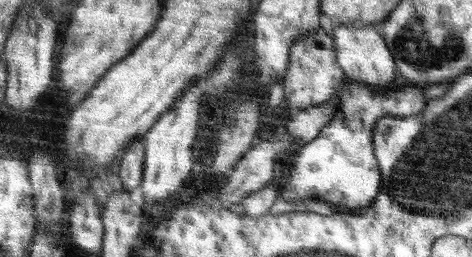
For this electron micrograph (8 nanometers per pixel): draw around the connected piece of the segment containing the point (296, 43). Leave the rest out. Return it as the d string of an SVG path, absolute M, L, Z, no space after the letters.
M319 27L310 35L299 35L293 41L289 47L289 66L284 78L285 100L292 111L319 106L340 93L347 77L338 65L333 39L325 29Z

